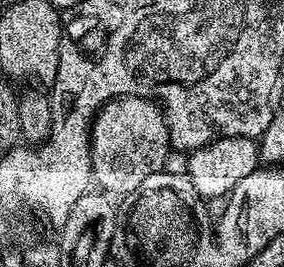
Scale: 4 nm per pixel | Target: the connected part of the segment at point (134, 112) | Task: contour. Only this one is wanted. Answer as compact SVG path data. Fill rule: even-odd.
M112 98L92 119L90 174L105 195L131 196L146 176L163 171L169 153L168 121L151 98Z

